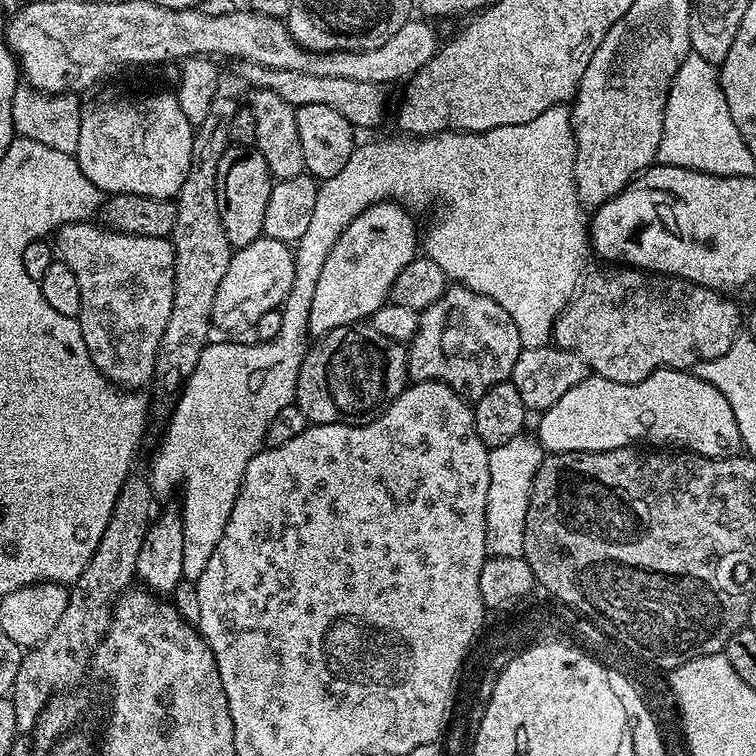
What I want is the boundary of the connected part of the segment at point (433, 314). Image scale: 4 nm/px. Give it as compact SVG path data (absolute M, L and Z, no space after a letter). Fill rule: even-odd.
M450 286L436 304L419 313L420 325L407 345L408 374L413 381L436 380L475 402L494 386L505 383L518 362L520 335L514 318L494 302L463 286Z

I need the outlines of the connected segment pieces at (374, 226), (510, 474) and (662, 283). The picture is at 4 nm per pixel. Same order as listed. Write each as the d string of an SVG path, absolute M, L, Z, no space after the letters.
M381 202L362 210L346 230L334 242L334 250L322 265L322 275L318 277L318 287L314 290L314 304L310 306L310 318L306 328L313 337L325 336L335 328L346 328L367 321L389 299L398 274L415 260L418 255L418 232L412 221L413 213L395 202Z
M521 434L510 438L503 446L488 449L488 465L490 466L490 494L486 494L486 546L488 556L511 557L513 553L524 552L524 531L526 530L526 510L530 506L530 494L534 486L534 478L538 474L538 466L542 466L546 453L540 447L535 435Z
M604 266L601 272L589 271L583 277L582 283L573 296L572 301L564 307L564 313L556 320L556 325L552 328L552 340L555 347L562 350L570 350L574 354L578 354L580 358L588 363L589 369L595 375L606 378L610 382L618 382L619 384L637 384L646 379L647 376L659 373L660 368L665 364L668 370L691 370L697 360L713 360L722 354L726 354L726 350L730 350L730 346L734 346L737 336L742 332L742 308L735 299L729 298L723 292L716 292L713 288L703 288L700 284L695 284L689 280L678 280L675 278L666 278L661 272L646 272L643 268L630 268L627 266Z

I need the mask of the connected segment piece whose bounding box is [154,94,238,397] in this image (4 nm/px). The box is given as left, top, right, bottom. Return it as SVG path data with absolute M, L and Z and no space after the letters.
M217 95L216 100L210 102L210 114L206 114L206 118L195 129L190 170L186 170L186 182L182 182L180 193L174 198L177 217L170 235L176 255L174 300L170 306L170 319L166 322L166 330L158 342L154 377L154 385L156 384L157 390L164 396L175 397L179 393L190 374L194 374L202 350L210 343L208 331L213 331L214 328L214 294L218 294L218 285L230 266L234 251L231 242L226 238L226 230L222 230L216 193L218 162L222 162L222 154L230 146L228 123L230 118L234 118L238 107L237 101L234 102L224 95Z

